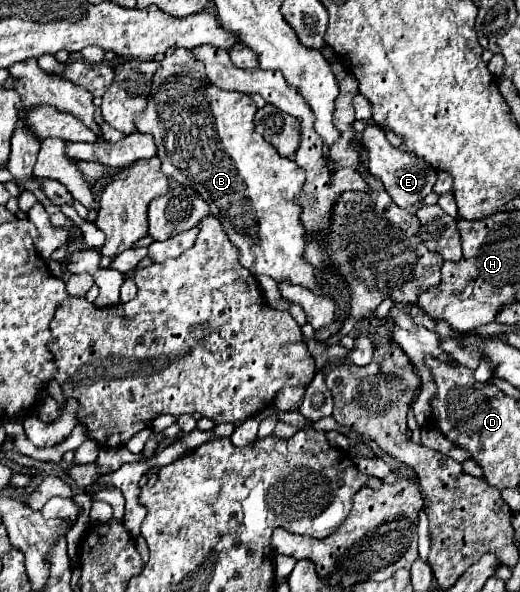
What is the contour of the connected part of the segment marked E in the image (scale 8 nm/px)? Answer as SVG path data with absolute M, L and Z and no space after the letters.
M368 125L362 135L362 143L368 153L368 171L372 173L372 177L378 177L384 183L388 195L394 199L396 205L412 207L412 205L420 203L432 191L432 187L436 183L436 169L428 161L420 159L418 155L392 147L380 127Z

